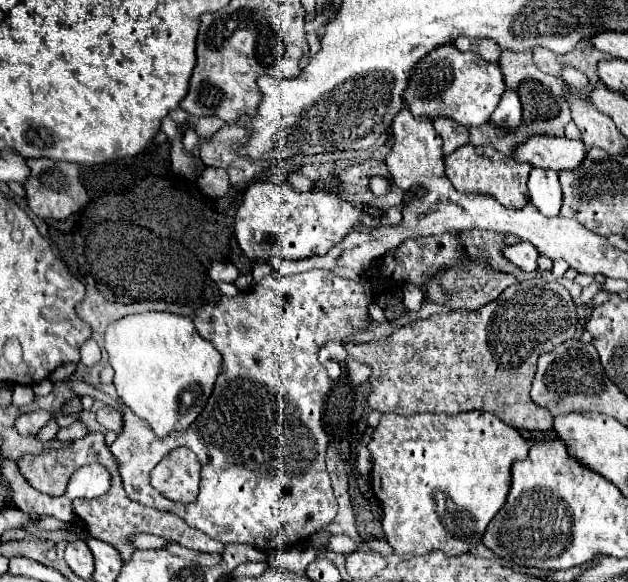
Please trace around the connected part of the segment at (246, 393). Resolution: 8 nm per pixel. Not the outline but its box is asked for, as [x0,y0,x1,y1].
[72,231,468,551]

